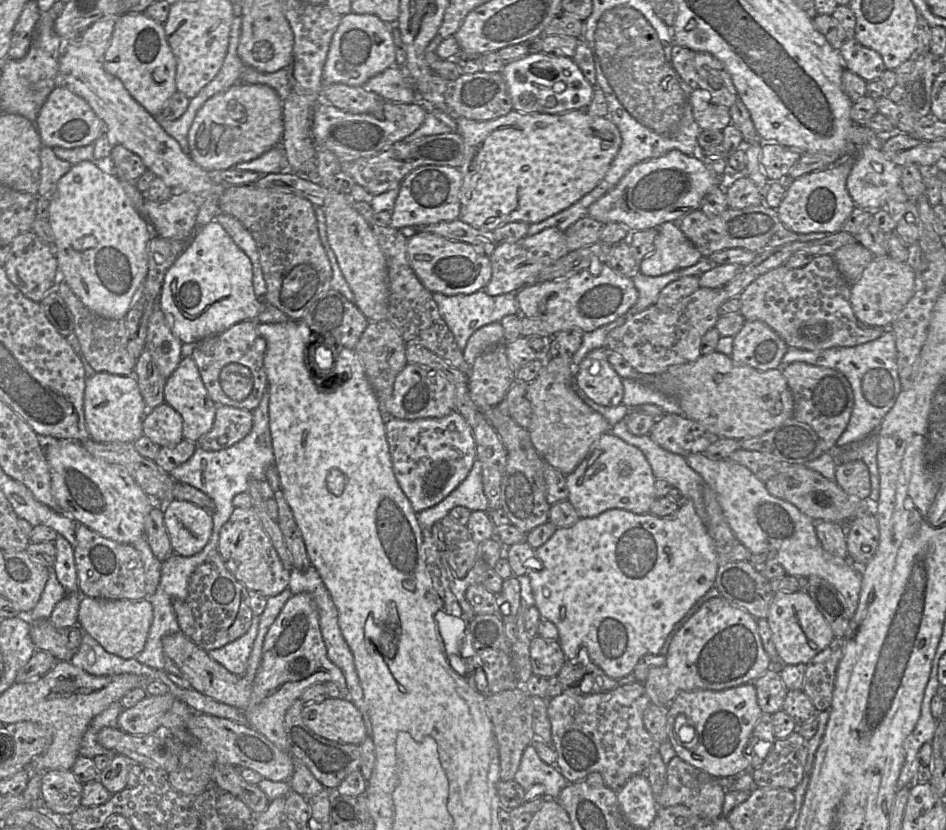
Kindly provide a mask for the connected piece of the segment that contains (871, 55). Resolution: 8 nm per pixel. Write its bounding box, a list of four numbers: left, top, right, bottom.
[839,38,886,82]

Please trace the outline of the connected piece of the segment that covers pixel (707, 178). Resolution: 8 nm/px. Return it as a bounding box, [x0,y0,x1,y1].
[587,149,720,232]

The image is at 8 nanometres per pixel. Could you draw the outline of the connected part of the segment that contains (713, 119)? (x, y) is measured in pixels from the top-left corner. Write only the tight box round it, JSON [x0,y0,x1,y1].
[689,87,731,131]

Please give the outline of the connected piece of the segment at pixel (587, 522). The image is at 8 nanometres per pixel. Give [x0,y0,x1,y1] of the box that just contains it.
[527,499,718,678]

